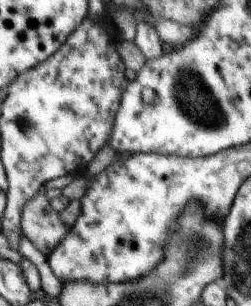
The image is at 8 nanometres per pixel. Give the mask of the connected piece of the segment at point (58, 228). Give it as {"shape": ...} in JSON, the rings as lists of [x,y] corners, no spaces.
{"shape":[[[43,191],[22,211],[23,235],[46,257],[66,239],[72,226],[62,222]]]}

